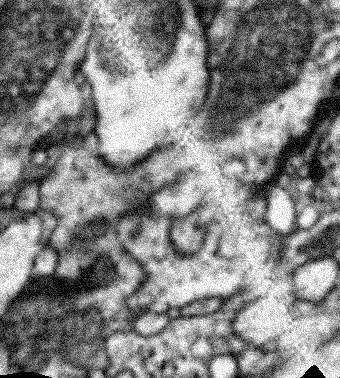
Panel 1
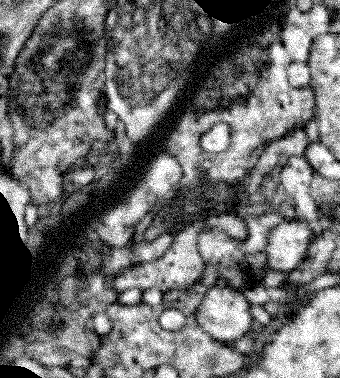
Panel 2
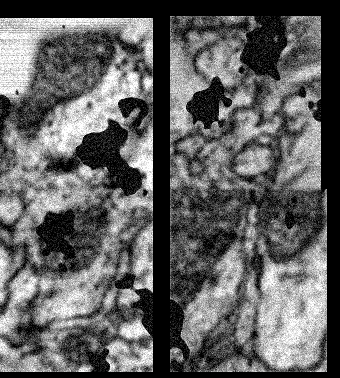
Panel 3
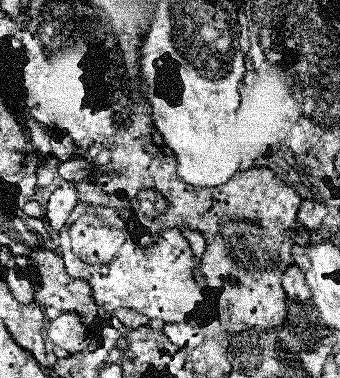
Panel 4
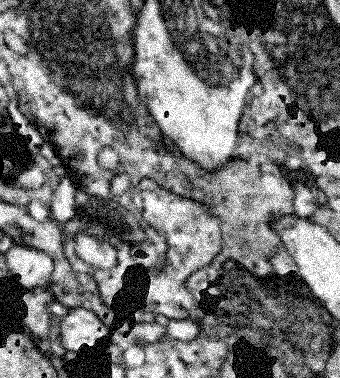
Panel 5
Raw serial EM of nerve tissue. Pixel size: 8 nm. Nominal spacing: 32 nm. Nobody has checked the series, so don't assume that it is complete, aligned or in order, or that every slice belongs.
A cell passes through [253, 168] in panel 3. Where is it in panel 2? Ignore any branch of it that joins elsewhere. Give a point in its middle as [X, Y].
[225, 315]

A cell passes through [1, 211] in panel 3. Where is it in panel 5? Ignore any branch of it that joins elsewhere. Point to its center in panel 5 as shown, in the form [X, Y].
[305, 207]

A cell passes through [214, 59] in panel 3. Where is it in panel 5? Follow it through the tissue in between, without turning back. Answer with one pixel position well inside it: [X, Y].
[96, 253]

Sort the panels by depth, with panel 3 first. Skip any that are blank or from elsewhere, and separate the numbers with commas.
3, 4, 1, 5, 2

